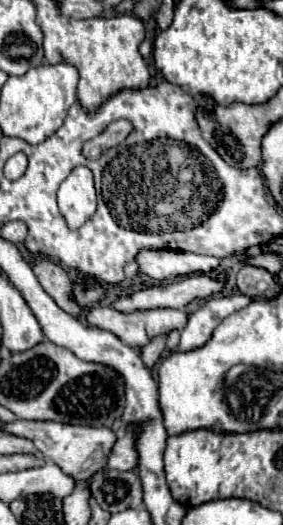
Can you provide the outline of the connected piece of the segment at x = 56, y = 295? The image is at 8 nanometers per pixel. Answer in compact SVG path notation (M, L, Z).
M36 257L32 271L36 275L36 279L40 281L40 285L44 287L44 291L58 303L60 309L64 309L70 315L78 315L82 309L70 299L70 277L68 271L64 267L60 267L58 263L50 261L50 259L40 259Z

